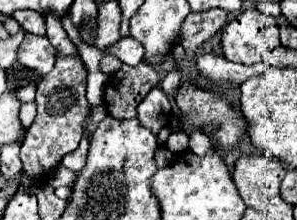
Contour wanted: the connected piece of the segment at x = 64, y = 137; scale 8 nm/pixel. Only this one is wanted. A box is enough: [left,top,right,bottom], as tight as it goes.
[21,16,89,176]

